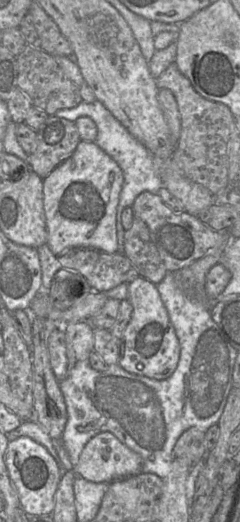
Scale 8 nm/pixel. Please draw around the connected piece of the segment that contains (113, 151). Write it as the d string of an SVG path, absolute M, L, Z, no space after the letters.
M82 101L76 107L58 110L54 115L73 122L79 117L90 117L95 122L98 129L95 143L111 156L123 171L124 182L116 214L118 253L123 254L125 229L123 228L121 220L122 212L126 207L132 206L137 196L142 192L147 191L157 194L161 188L165 187L163 181L163 163L167 160L155 158L154 155L105 107L105 105L99 101L93 103Z

